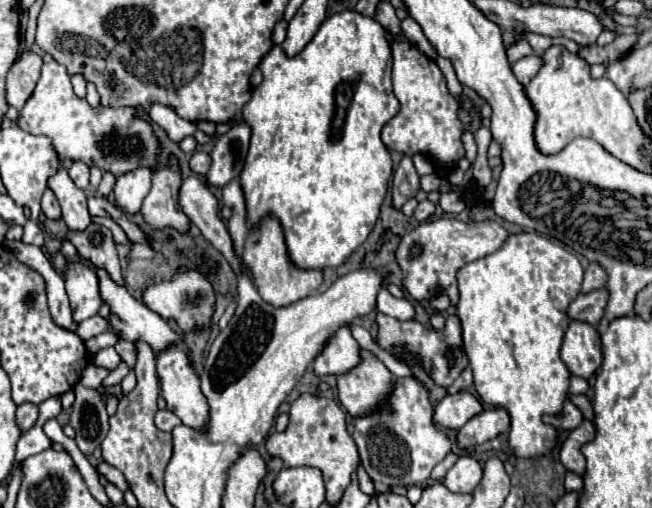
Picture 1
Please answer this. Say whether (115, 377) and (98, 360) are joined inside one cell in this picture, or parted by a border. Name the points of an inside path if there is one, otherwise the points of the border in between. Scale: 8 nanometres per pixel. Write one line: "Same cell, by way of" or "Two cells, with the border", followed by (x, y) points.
Two cells, with the border (110, 371), (115, 370), (121, 363), (121, 360)

